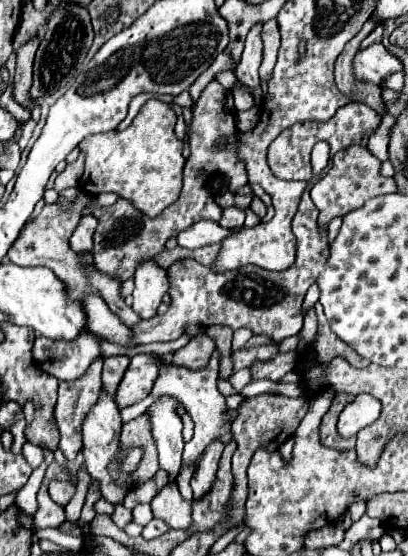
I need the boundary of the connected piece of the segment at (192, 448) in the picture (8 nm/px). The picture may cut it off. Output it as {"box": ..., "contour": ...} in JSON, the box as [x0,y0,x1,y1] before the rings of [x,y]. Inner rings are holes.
{"box":[121,351,233,461],"contour":[[[217,351],[213,353],[209,365],[207,365],[205,369],[197,371],[197,373],[193,373],[193,371],[189,371],[189,369],[181,369],[181,367],[177,367],[177,365],[169,365],[169,367],[167,367],[165,363],[161,363],[161,373],[159,373],[159,379],[155,381],[153,391],[151,391],[149,397],[143,399],[141,403],[131,405],[127,411],[123,409],[123,411],[121,411],[123,421],[127,423],[127,421],[135,419],[137,415],[145,413],[159,397],[169,395],[169,397],[175,397],[179,403],[185,405],[185,411],[191,415],[191,419],[193,419],[193,423],[195,423],[195,435],[193,435],[193,439],[191,439],[189,443],[185,443],[183,461],[197,461],[197,457],[205,451],[205,447],[207,447],[209,443],[213,443],[215,439],[219,439],[221,443],[227,445],[227,443],[233,439],[233,435],[231,435],[231,423],[233,423],[233,419],[227,415],[225,397],[223,397],[223,395],[219,393],[219,389],[217,389],[217,369],[219,369],[219,353],[217,353]]]}

